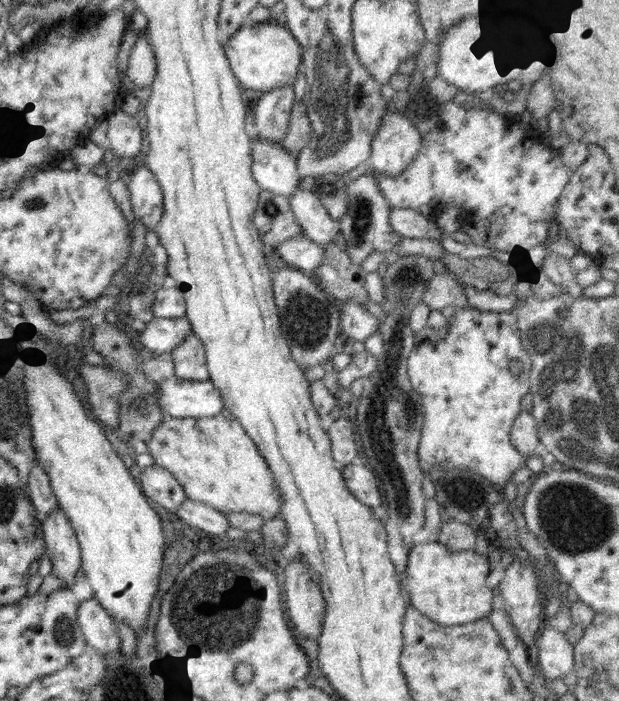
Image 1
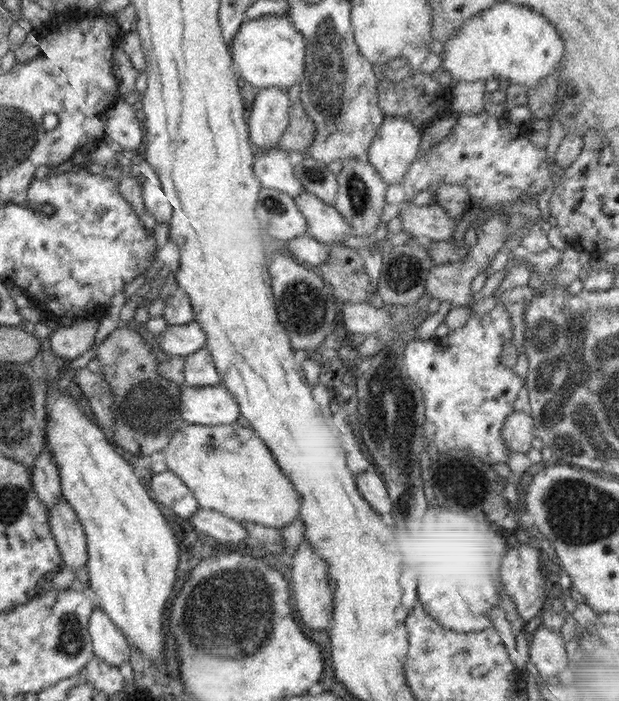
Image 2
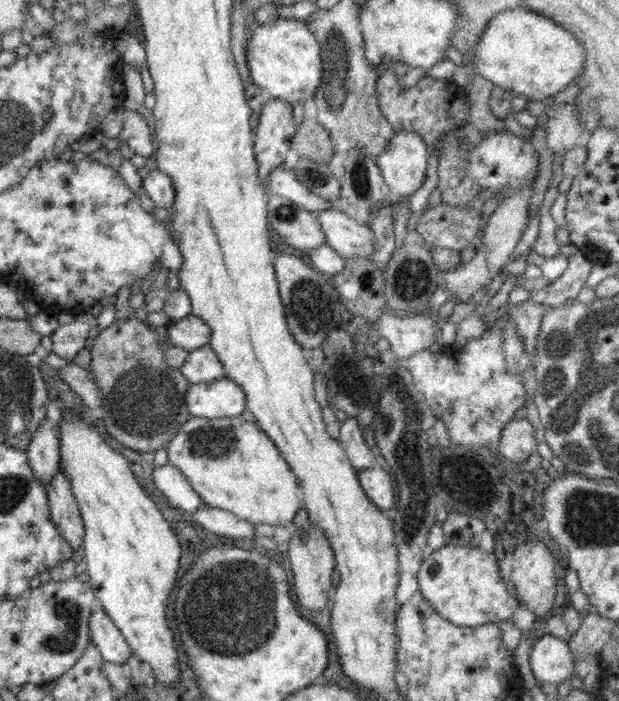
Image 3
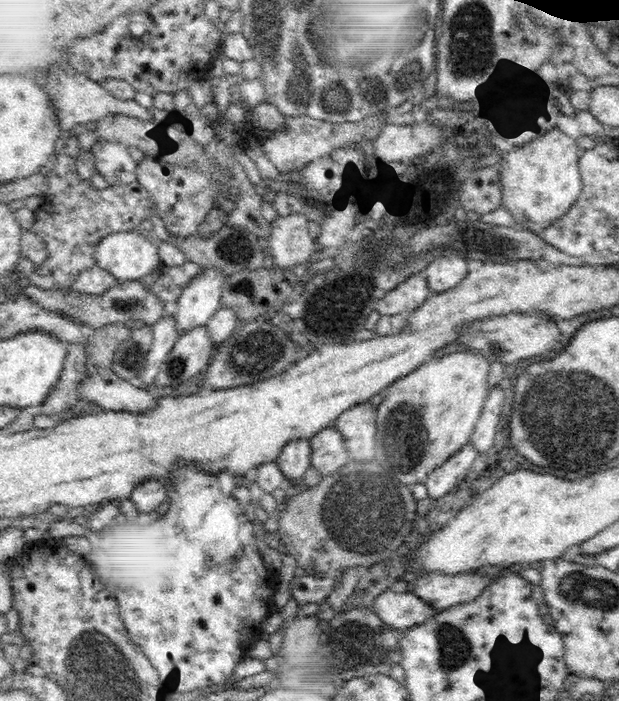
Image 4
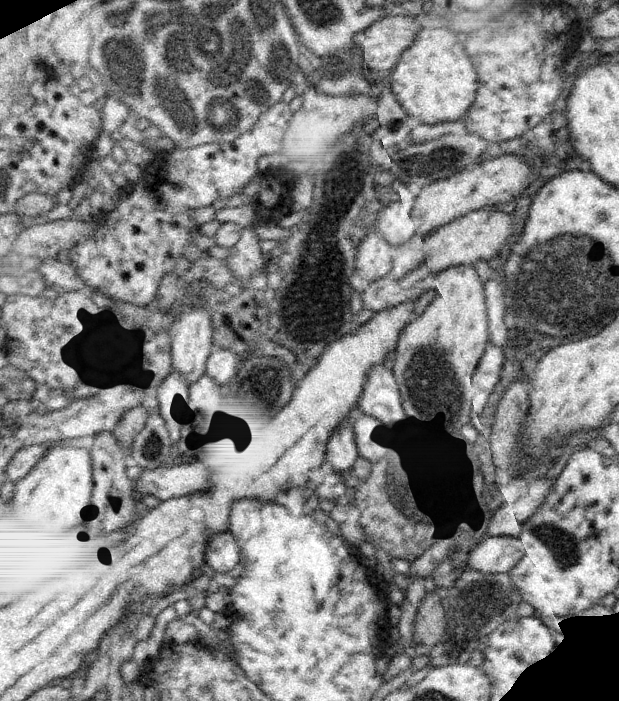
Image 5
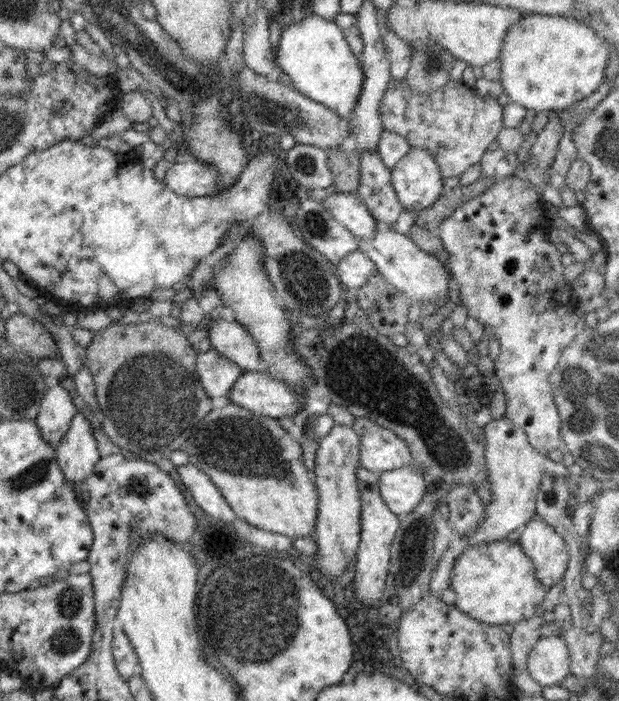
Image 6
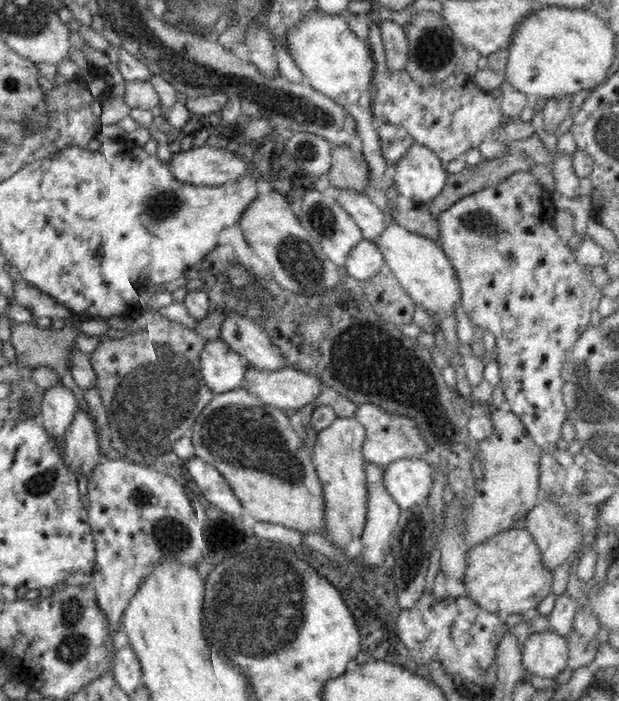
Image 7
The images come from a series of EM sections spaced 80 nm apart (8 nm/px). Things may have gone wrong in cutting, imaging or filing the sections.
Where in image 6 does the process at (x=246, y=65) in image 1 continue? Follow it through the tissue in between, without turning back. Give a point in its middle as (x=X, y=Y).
(x=313, y=52)

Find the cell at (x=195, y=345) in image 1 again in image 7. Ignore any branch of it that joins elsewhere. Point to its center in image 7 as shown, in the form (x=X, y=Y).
(x=223, y=369)

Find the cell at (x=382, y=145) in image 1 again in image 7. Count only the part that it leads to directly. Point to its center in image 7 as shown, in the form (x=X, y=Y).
(x=420, y=175)

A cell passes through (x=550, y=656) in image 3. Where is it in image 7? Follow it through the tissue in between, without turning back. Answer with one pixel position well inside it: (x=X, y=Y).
(x=546, y=654)

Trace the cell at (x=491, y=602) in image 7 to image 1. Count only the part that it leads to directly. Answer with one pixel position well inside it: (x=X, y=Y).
(x=447, y=586)

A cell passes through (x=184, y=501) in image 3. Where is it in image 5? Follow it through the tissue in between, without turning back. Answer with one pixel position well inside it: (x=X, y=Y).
(x=481, y=385)

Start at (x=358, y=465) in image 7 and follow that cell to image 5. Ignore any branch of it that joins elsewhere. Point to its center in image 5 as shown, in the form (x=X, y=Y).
(x=478, y=234)

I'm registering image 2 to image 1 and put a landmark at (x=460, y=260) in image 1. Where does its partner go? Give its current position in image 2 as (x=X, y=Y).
(x=455, y=254)

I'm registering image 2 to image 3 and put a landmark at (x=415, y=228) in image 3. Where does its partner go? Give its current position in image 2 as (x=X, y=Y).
(x=410, y=222)

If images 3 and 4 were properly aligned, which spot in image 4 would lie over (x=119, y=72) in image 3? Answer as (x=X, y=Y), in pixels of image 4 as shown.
(x=35, y=547)

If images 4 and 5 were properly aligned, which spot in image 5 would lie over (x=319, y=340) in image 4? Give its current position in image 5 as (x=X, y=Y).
(x=316, y=346)

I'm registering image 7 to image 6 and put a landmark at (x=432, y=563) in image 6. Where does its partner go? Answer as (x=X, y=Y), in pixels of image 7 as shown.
(x=431, y=553)

